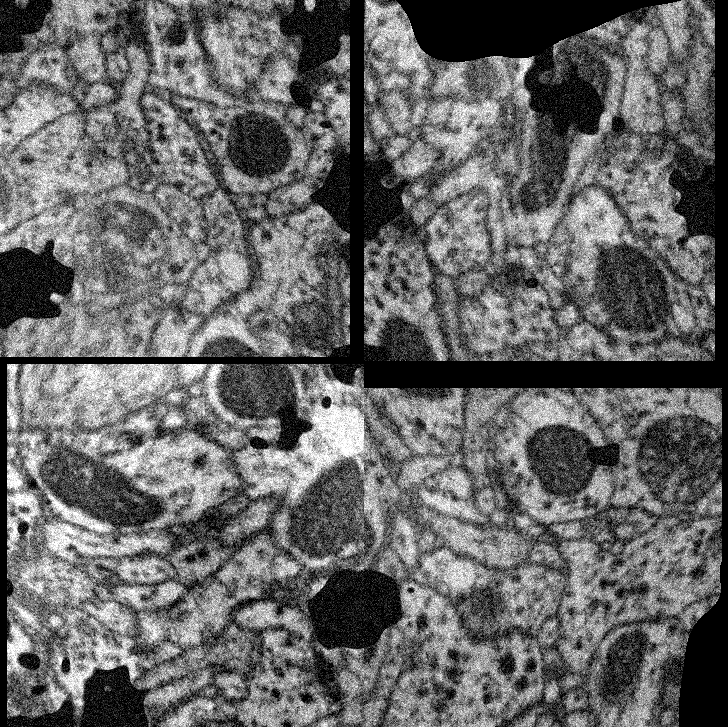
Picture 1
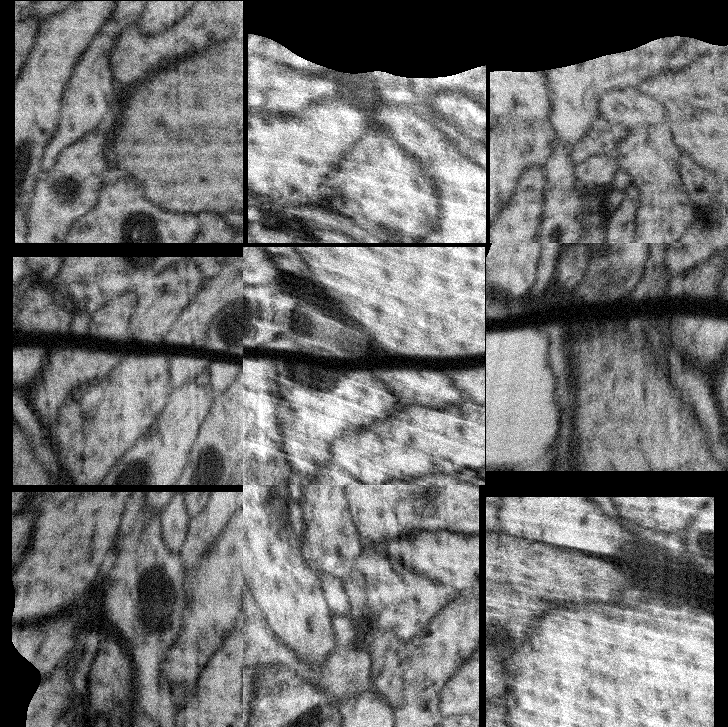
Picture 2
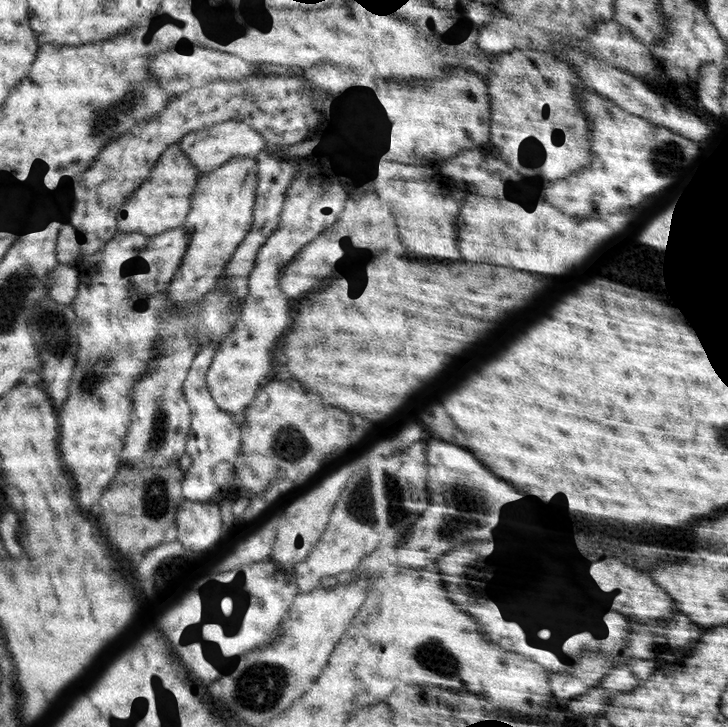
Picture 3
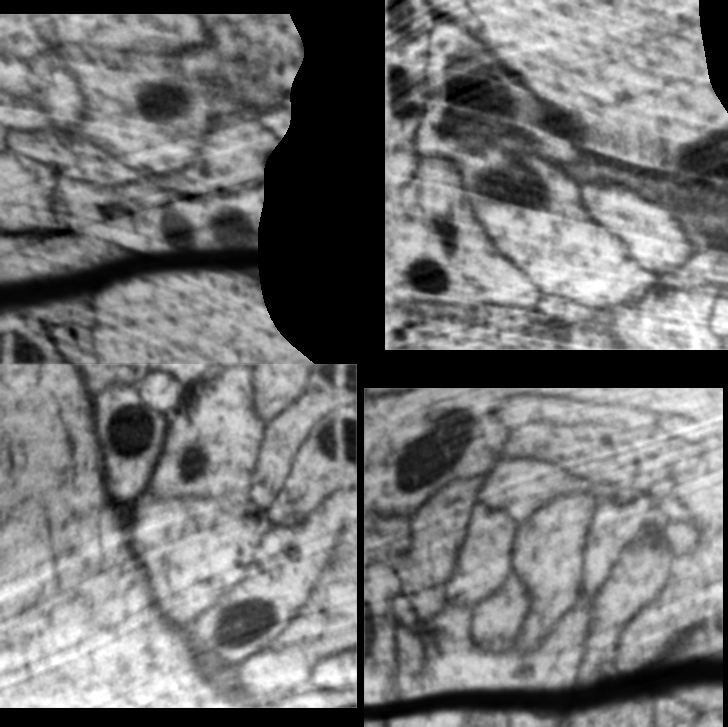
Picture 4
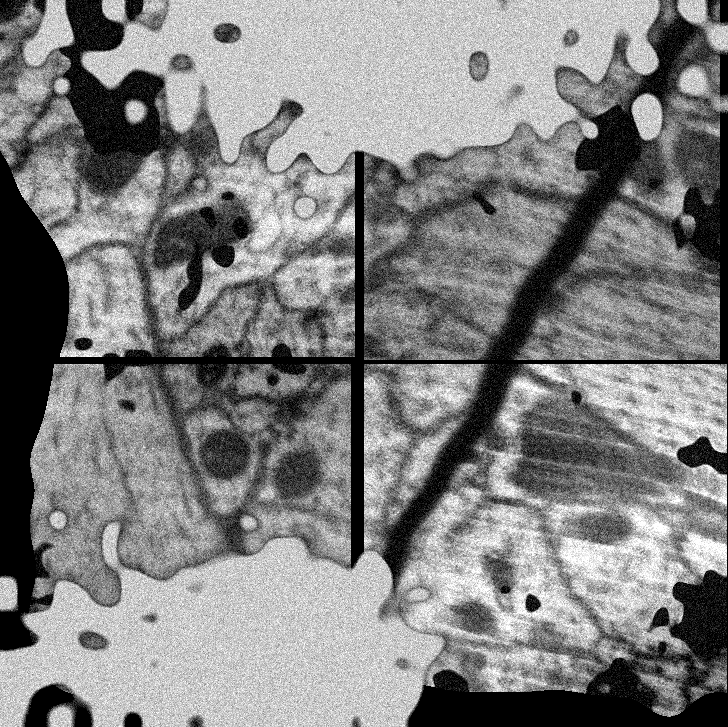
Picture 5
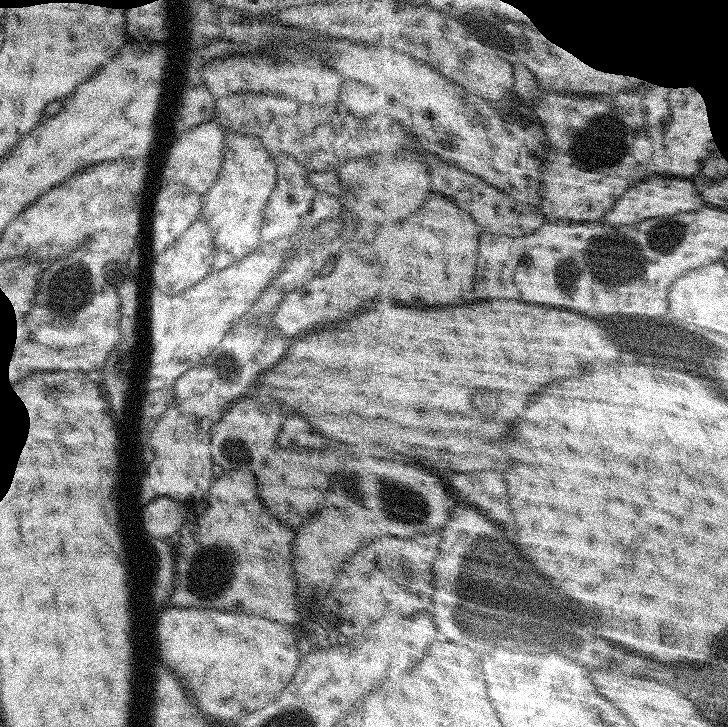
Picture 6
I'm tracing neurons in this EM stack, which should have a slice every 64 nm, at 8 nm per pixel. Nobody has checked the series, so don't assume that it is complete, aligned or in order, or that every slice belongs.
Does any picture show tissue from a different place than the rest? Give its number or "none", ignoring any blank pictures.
1

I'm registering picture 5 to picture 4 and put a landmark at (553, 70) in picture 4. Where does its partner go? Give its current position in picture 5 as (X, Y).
(656, 427)

